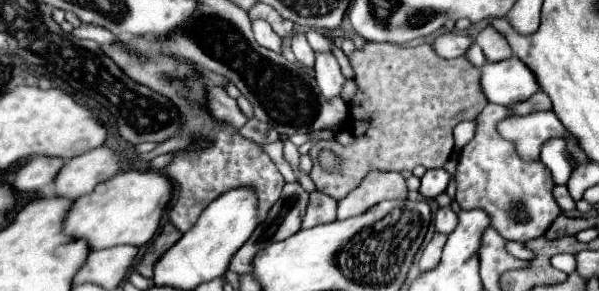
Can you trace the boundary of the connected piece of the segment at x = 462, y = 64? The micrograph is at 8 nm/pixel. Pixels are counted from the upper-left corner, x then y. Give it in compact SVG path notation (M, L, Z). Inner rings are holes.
M365 43L365 47L363 49L355 49L351 55L349 55L349 63L351 63L351 67L353 67L353 71L355 71L355 83L357 83L357 91L355 91L355 95L353 95L353 99L351 99L351 103L349 103L349 125L351 125L351 135L353 135L353 143L351 145L341 145L337 139L331 139L331 141L315 141L313 143L313 147L311 147L311 151L309 151L309 157L313 159L313 169L311 169L311 173L309 173L309 177L311 177L311 181L315 183L315 187L317 187L317 191L321 191L321 193L325 193L325 195L331 195L333 199L343 199L343 195L347 195L351 189L355 189L359 183L361 183L361 179L367 175L367 171L371 171L371 167L375 167L375 169L383 169L383 171L403 171L403 169L415 169L417 165L423 165L425 169L439 169L439 167L443 167L443 163L451 157L451 153L453 153L453 127L457 125L457 123L461 123L461 121L467 121L467 119L475 119L481 111L483 111L483 107L487 105L487 99L485 99L485 95L481 93L481 85L479 85L479 69L477 67L473 67L465 57L457 57L457 59L441 59L439 55L435 55L435 51L433 51L433 47L431 45L417 45L417 47L399 47L399 45L391 45L391 43ZM321 149L331 149L331 151L335 151L339 157L341 157L341 161L343 161L343 165L339 167L339 171L335 171L335 173L327 173L327 171L323 171L321 167L319 167L319 163L317 163L317 153L321 151Z

